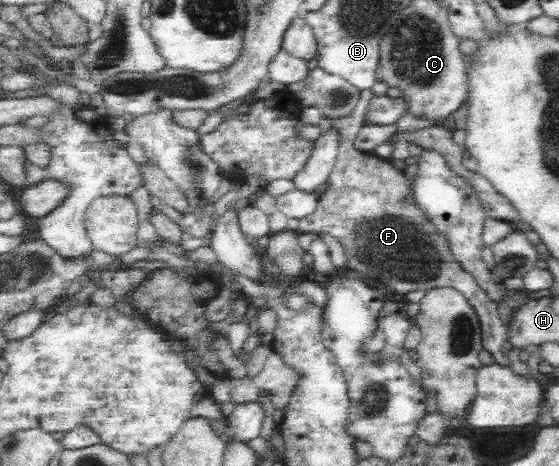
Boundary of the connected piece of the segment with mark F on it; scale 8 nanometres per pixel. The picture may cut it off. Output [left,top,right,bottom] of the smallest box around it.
[299,88,513,366]

